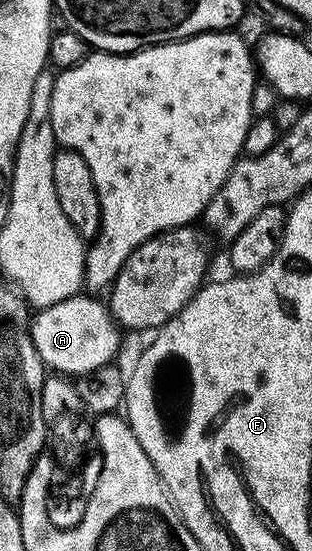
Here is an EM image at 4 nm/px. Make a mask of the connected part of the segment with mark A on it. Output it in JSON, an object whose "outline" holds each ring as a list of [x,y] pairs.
{"outline":[[[97,296],[69,297],[33,314],[28,326],[30,338],[47,370],[58,375],[81,375],[96,371],[115,360],[123,334],[109,308],[94,297]]]}

